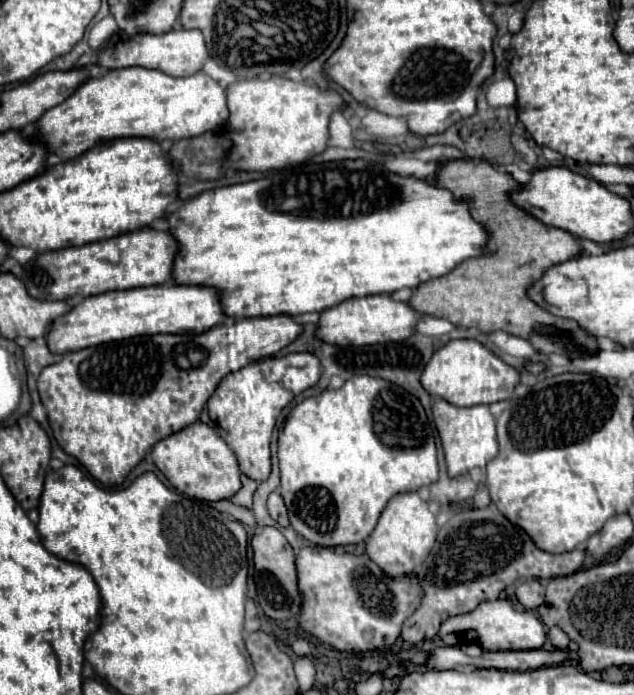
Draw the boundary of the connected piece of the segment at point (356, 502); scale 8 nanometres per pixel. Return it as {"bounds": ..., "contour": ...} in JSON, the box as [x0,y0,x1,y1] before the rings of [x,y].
{"bounds":[278,374,438,546],"contour":[[[368,374],[350,378],[338,390],[322,390],[320,394],[316,394],[312,398],[306,398],[300,404],[296,404],[290,410],[290,414],[286,418],[286,424],[282,426],[282,430],[278,434],[278,460],[280,460],[280,478],[282,478],[282,482],[280,482],[280,496],[286,502],[290,524],[300,536],[304,536],[310,544],[316,544],[316,546],[340,546],[340,544],[344,546],[344,544],[364,542],[370,536],[370,532],[374,530],[374,526],[376,526],[376,522],[378,522],[386,502],[392,496],[402,494],[402,492],[414,492],[420,486],[430,486],[432,482],[438,480],[438,462],[436,462],[434,434],[432,434],[432,428],[428,424],[428,418],[426,418],[426,412],[424,412],[420,400],[414,394],[406,392],[404,388],[400,388],[400,386],[396,386],[392,382],[384,382],[382,378],[372,378]]]}

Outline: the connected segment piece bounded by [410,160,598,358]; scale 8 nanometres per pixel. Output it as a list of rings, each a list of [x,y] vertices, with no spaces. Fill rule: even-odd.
[[[486,160],[446,162],[438,172],[436,184],[450,190],[456,198],[470,198],[472,216],[492,234],[490,250],[486,250],[480,258],[462,262],[442,278],[420,284],[410,304],[422,314],[446,318],[462,328],[478,328],[486,334],[506,332],[526,338],[542,354],[560,354],[566,358],[576,358],[580,354],[586,358],[598,354],[596,336],[580,330],[576,320],[554,316],[526,296],[528,288],[532,288],[532,284],[540,280],[548,268],[580,256],[582,248],[576,236],[560,228],[550,228],[518,208],[510,200],[510,192],[518,192],[522,184],[510,174],[498,172]]]

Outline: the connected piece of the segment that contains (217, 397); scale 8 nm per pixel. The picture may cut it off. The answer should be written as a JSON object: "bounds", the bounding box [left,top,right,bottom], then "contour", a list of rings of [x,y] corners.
{"bounds":[208,352,320,482],"contour":[[[308,352],[258,360],[222,378],[220,386],[208,400],[208,414],[216,424],[216,432],[236,454],[242,474],[256,482],[264,482],[270,476],[270,438],[276,418],[284,406],[306,388],[312,388],[318,378],[320,360]]]}

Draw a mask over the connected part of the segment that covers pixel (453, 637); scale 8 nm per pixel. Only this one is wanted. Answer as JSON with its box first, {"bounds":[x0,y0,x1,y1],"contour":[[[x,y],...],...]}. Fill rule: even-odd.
{"bounds":[440,600,546,650],"contour":[[[488,600],[480,602],[476,610],[468,614],[460,614],[456,618],[448,618],[440,626],[440,638],[444,644],[480,644],[484,650],[532,650],[542,648],[546,642],[546,632],[542,620],[530,610],[514,610],[508,600]]]}

